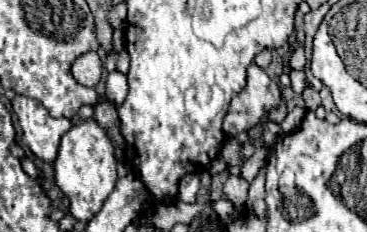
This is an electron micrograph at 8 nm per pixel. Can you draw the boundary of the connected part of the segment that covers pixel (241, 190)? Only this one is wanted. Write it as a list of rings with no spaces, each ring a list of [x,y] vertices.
[[[229,178],[225,182],[225,196],[237,206],[237,208],[243,208],[245,206],[245,200],[247,200],[247,190],[249,190],[249,182],[243,180],[243,178]]]

